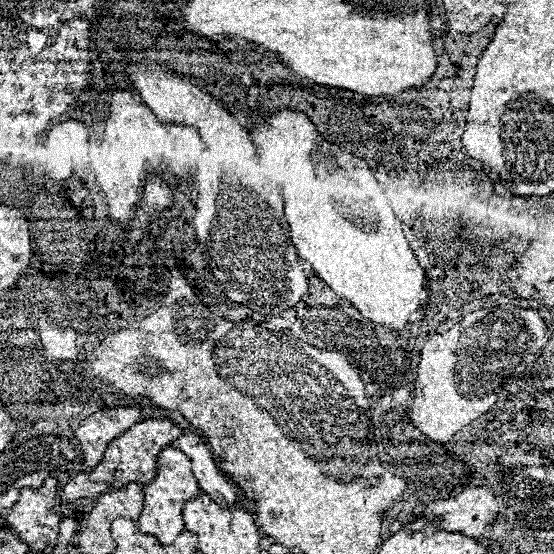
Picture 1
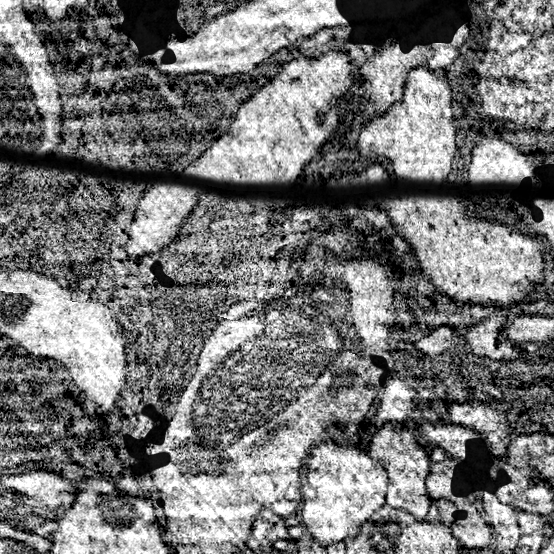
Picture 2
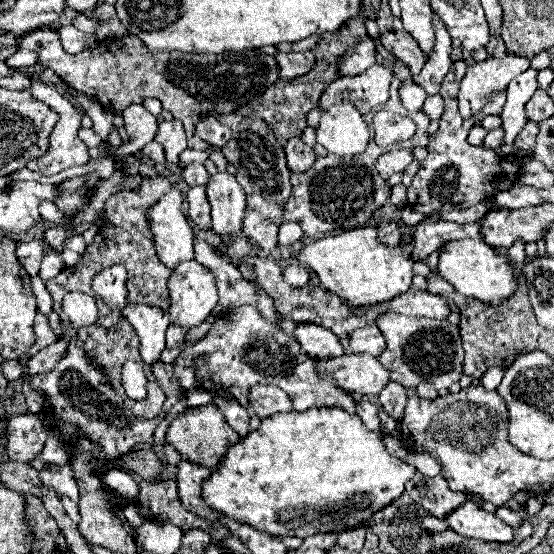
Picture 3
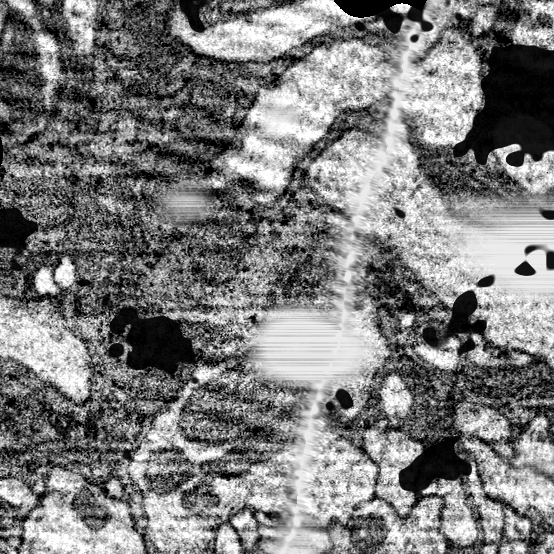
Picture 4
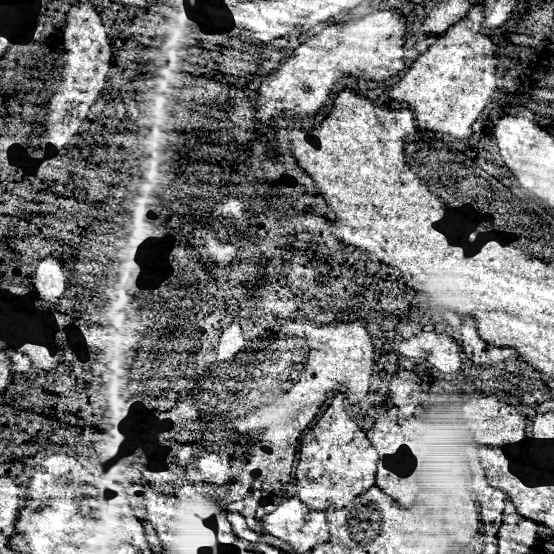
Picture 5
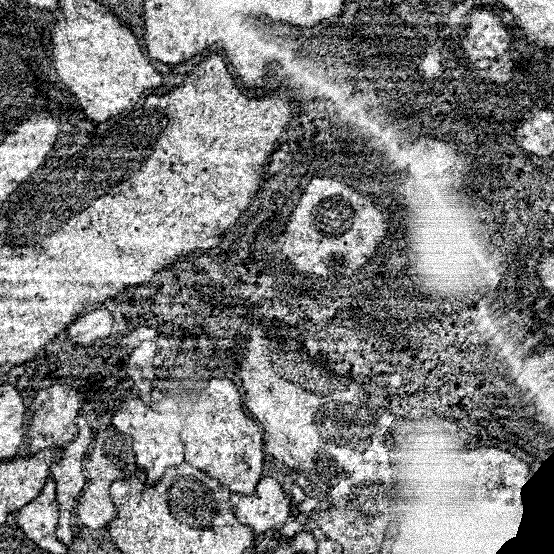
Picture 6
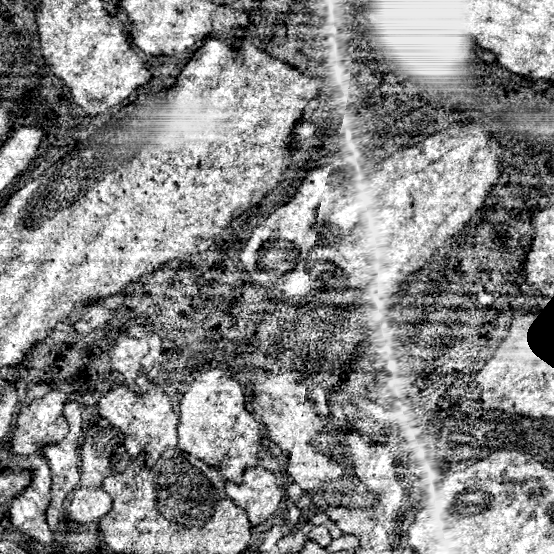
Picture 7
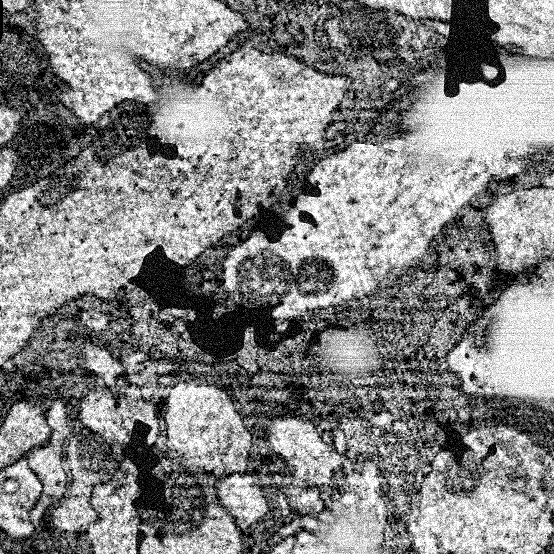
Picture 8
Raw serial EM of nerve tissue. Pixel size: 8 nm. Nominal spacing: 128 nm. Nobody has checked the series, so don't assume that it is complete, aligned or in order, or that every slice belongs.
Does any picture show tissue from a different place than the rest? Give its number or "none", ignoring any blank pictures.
3

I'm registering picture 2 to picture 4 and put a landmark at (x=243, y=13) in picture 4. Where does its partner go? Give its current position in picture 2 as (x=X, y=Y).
(x=229, y=12)

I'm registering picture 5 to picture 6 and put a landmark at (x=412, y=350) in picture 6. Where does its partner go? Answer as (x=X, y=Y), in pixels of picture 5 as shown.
(x=146, y=359)

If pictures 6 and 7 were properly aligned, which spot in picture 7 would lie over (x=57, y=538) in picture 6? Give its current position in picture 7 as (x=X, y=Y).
(x=52, y=537)

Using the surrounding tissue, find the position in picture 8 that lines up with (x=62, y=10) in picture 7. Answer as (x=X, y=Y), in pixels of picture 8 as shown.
(x=74, y=29)

